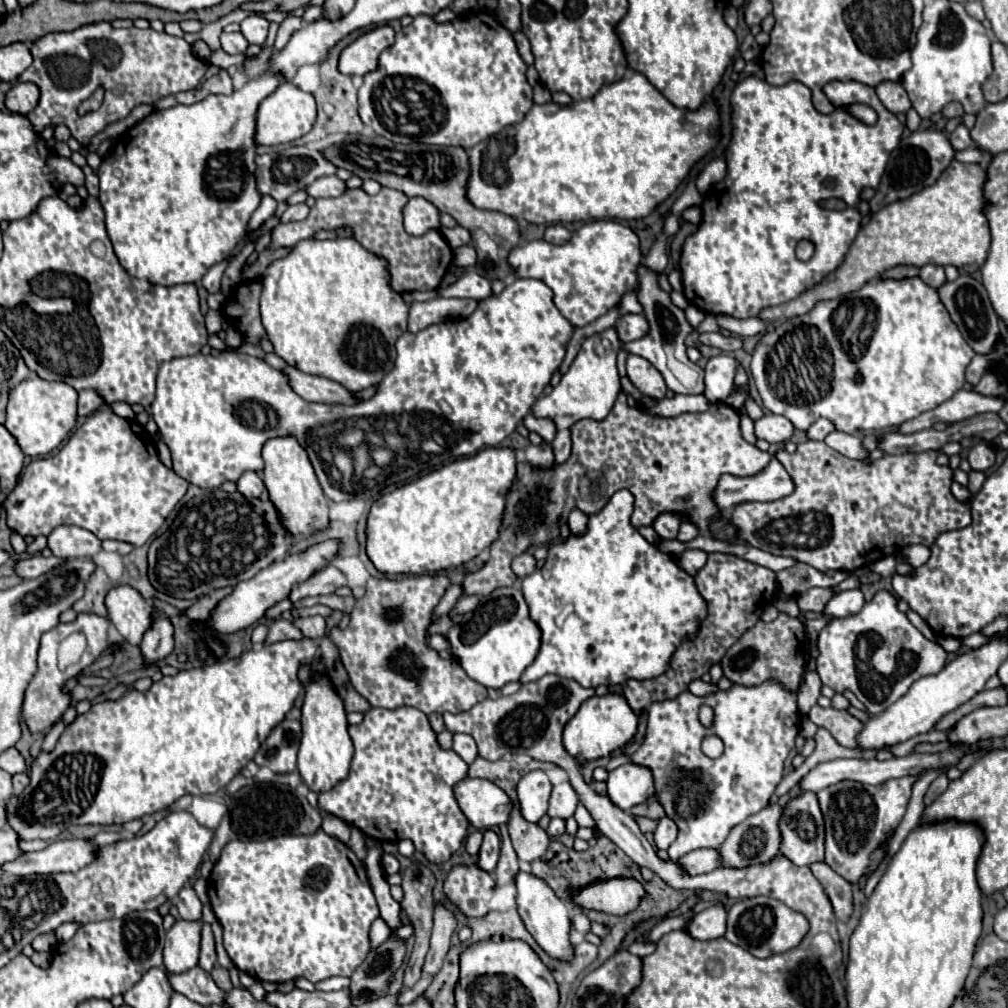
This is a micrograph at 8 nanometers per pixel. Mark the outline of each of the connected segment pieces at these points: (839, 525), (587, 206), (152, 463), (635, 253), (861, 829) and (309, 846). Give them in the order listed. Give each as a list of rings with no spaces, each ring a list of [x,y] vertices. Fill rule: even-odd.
[[[807,440],[797,446],[795,454],[779,450],[775,458],[793,476],[795,492],[775,502],[745,502],[735,506],[731,522],[737,526],[737,540],[775,556],[805,562],[819,572],[855,572],[885,556],[897,554],[909,544],[931,546],[939,534],[971,524],[971,502],[959,502],[951,494],[953,468],[939,466],[935,462],[937,452],[933,450],[899,456],[885,454],[879,460],[849,460],[843,454],[837,454],[837,450],[829,448],[825,442]],[[829,492],[835,492],[835,500],[829,500]]]
[[[631,72],[625,78],[621,78],[619,82],[611,82],[605,84],[593,98],[583,100],[583,102],[569,102],[565,106],[555,104],[555,102],[547,102],[547,104],[533,104],[533,108],[527,112],[527,116],[523,118],[523,122],[519,122],[517,126],[507,126],[503,128],[499,134],[479,142],[477,146],[473,146],[469,150],[469,182],[467,182],[467,200],[477,206],[477,208],[485,208],[485,210],[493,210],[493,212],[503,212],[507,216],[519,216],[525,218],[527,222],[533,224],[573,224],[573,222],[587,222],[593,218],[643,218],[647,216],[657,204],[661,204],[671,192],[675,192],[675,188],[681,184],[681,180],[691,172],[693,164],[703,158],[717,142],[719,142],[719,112],[717,106],[709,100],[705,102],[699,110],[689,112],[683,110],[683,122],[679,122],[679,108],[675,108],[669,100],[665,100],[665,96],[639,72]]]
[[[107,406],[87,418],[83,426],[75,430],[65,446],[55,454],[33,460],[19,476],[17,486],[5,500],[7,524],[21,536],[49,536],[53,528],[61,524],[75,524],[93,532],[99,540],[121,540],[133,546],[143,546],[157,534],[167,516],[185,496],[189,482],[177,476],[171,468],[163,466],[157,456],[153,440],[145,428],[135,420],[115,416]]]
[[[597,220],[583,224],[563,246],[545,240],[525,242],[509,252],[507,262],[513,268],[515,278],[543,280],[553,290],[553,302],[559,312],[573,326],[585,326],[635,290],[641,250],[639,238],[631,228],[613,220]]]
[[[905,776],[879,786],[845,780],[817,792],[827,830],[825,862],[849,884],[857,884],[863,876],[871,876],[887,856],[887,840],[893,836],[905,814],[915,780],[917,776]]]
[[[323,830],[315,832],[313,836],[279,836],[279,838],[269,838],[265,842],[233,840],[223,848],[221,858],[213,866],[213,876],[209,876],[207,884],[209,884],[209,898],[213,902],[213,912],[223,926],[223,942],[225,942],[225,950],[229,958],[239,970],[247,972],[249,976],[257,980],[281,984],[281,982],[289,982],[289,980],[303,976],[315,984],[331,976],[351,976],[353,970],[365,960],[365,954],[369,954],[369,928],[379,916],[379,910],[377,910],[377,902],[373,898],[373,890],[365,874],[365,864],[353,854],[351,848],[347,848],[337,838],[327,836]]]

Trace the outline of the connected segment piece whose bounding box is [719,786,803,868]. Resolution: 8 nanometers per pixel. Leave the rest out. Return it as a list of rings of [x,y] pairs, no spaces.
[[[793,786],[775,804],[765,806],[757,814],[751,814],[741,824],[737,824],[731,830],[731,834],[727,836],[727,840],[719,846],[719,856],[723,860],[723,866],[725,868],[745,868],[745,866],[769,862],[771,858],[775,858],[779,854],[779,846],[781,846],[781,832],[777,830],[777,818],[781,818],[781,810],[785,810],[787,802],[793,800],[793,798],[797,798],[797,796],[801,796],[801,794],[803,794],[803,790],[799,786]]]

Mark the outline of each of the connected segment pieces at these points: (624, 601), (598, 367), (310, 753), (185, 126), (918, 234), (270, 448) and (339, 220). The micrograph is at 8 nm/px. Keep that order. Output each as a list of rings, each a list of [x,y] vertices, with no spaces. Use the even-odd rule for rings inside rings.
[[[617,490],[609,502],[597,512],[597,514],[589,514],[589,520],[587,520],[587,528],[585,528],[585,534],[569,534],[567,540],[561,540],[561,536],[553,538],[553,542],[549,542],[549,554],[547,554],[547,560],[543,564],[541,570],[535,570],[533,574],[525,576],[523,578],[523,584],[521,584],[521,590],[523,590],[523,596],[525,596],[525,602],[529,606],[529,612],[531,612],[531,618],[539,624],[543,636],[541,636],[541,650],[535,658],[535,662],[523,672],[521,676],[521,684],[529,684],[529,682],[535,682],[537,678],[543,678],[545,674],[557,674],[561,678],[573,678],[577,680],[581,686],[585,688],[595,688],[599,684],[623,684],[627,682],[629,678],[637,678],[637,680],[649,680],[657,674],[661,674],[673,652],[677,650],[677,646],[681,644],[681,640],[687,636],[687,638],[693,638],[695,632],[699,630],[699,622],[707,616],[707,610],[705,610],[705,600],[701,598],[701,594],[697,594],[697,588],[693,586],[693,578],[677,566],[677,562],[657,550],[653,544],[649,544],[633,526],[631,526],[631,514],[633,514],[633,494],[629,494],[629,490]],[[565,608],[571,608],[571,614],[565,616]]]
[[[609,328],[601,334],[589,336],[583,340],[571,368],[567,370],[567,374],[563,374],[561,382],[551,390],[551,394],[541,396],[531,412],[537,418],[551,418],[557,424],[557,440],[553,440],[553,456],[555,456],[555,466],[563,464],[569,454],[571,454],[571,434],[569,428],[581,420],[581,418],[593,418],[593,420],[603,420],[609,410],[613,408],[613,402],[617,398],[617,394],[621,392],[621,384],[619,384],[619,374],[617,374],[617,352],[621,348],[621,342],[617,338],[615,328]]]
[[[301,668],[299,672],[301,682],[305,686],[305,702],[303,702],[303,738],[299,746],[299,762],[297,770],[305,782],[305,786],[317,794],[331,790],[339,782],[343,782],[349,776],[349,766],[353,758],[353,742],[347,734],[347,714],[343,708],[341,698],[337,696],[335,688],[331,686],[331,680],[327,676],[321,676],[317,680],[311,680],[313,668]]]
[[[263,74],[255,80],[251,80],[249,84],[245,84],[243,88],[233,90],[233,94],[227,94],[227,96],[211,94],[209,98],[203,98],[201,102],[195,102],[191,106],[179,104],[173,108],[155,110],[143,122],[139,122],[137,126],[133,126],[131,130],[123,132],[117,138],[113,152],[109,156],[105,156],[101,166],[99,166],[99,202],[101,202],[103,212],[105,212],[105,230],[107,230],[111,244],[113,244],[113,250],[115,250],[121,266],[131,276],[143,278],[147,282],[161,284],[161,286],[177,286],[177,284],[187,284],[187,282],[199,282],[213,264],[221,262],[235,248],[235,244],[245,234],[245,228],[247,228],[247,222],[249,222],[253,210],[259,206],[259,200],[261,200],[261,194],[257,194],[257,184],[255,184],[255,150],[257,150],[255,114],[257,114],[261,100],[265,96],[273,94],[281,82],[283,82],[283,78],[277,74]]]
[[[953,160],[949,168],[939,176],[933,186],[925,190],[893,202],[879,212],[875,212],[867,226],[863,226],[849,248],[845,262],[823,280],[815,288],[807,290],[799,298],[783,304],[765,308],[759,316],[767,322],[775,322],[781,318],[793,318],[799,314],[807,314],[819,300],[833,300],[837,296],[859,290],[865,282],[877,278],[889,268],[895,266],[955,266],[977,270],[983,266],[989,254],[991,234],[989,220],[985,218],[987,200],[983,194],[985,186],[985,168],[979,164],[963,164]]]
[[[291,434],[287,436],[277,436],[265,442],[263,446],[263,462],[265,462],[265,470],[263,470],[263,482],[269,490],[271,502],[275,504],[275,508],[279,510],[285,528],[293,534],[293,536],[303,536],[309,530],[323,530],[329,524],[329,500],[325,498],[317,476],[313,472],[313,466],[309,462],[307,450],[297,442],[297,438],[293,438]]]
[[[381,188],[379,194],[369,196],[363,190],[345,190],[337,198],[317,198],[309,216],[303,222],[277,224],[273,228],[271,248],[291,248],[303,238],[313,238],[319,230],[333,230],[341,226],[351,226],[355,230],[355,240],[367,248],[371,254],[385,258],[389,266],[389,286],[395,292],[411,290],[435,290],[445,272],[451,266],[453,250],[439,232],[427,232],[425,236],[411,236],[403,228],[403,208],[409,198],[393,188]]]

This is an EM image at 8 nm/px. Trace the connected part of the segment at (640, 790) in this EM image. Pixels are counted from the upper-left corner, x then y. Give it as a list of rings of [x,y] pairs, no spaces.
[[[627,762],[615,768],[607,778],[607,798],[621,810],[631,810],[655,794],[651,770]]]

